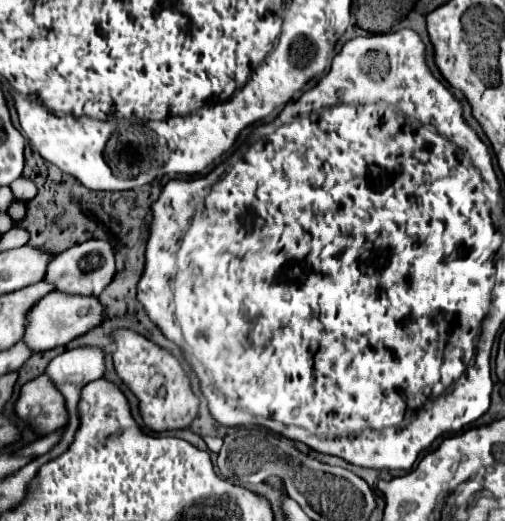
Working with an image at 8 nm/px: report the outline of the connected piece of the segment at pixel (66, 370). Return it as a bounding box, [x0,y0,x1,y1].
[46,347,106,453]

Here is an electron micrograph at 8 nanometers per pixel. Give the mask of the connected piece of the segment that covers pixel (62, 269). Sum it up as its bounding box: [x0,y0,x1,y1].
[46,241,116,295]

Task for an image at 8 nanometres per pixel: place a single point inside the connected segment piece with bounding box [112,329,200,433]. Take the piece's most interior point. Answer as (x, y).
(155, 376)

